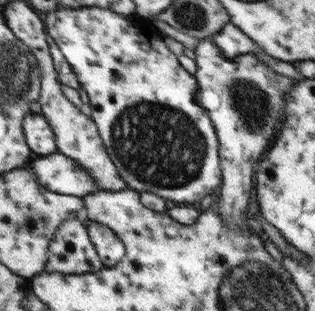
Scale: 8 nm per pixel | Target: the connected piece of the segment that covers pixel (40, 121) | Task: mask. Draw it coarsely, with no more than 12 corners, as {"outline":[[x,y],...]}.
{"outline":[[34,112],[24,121],[37,156],[60,152],[56,130]]}

